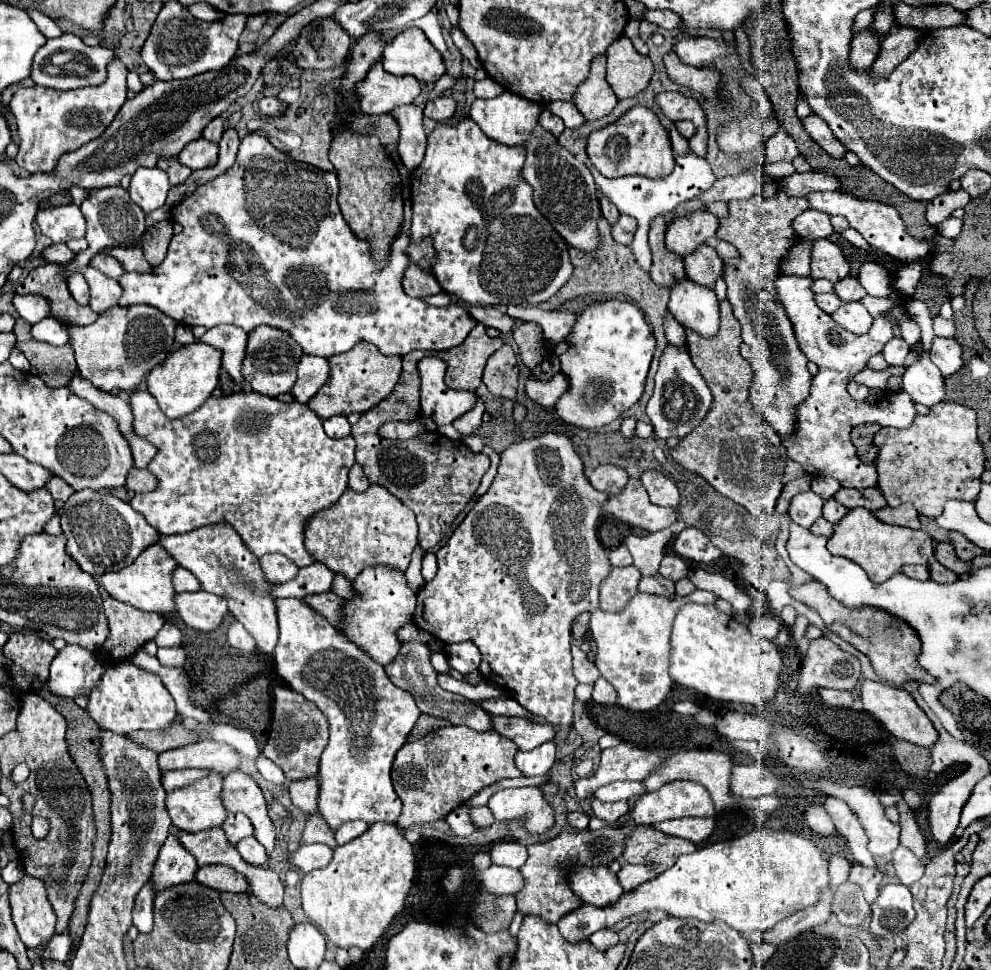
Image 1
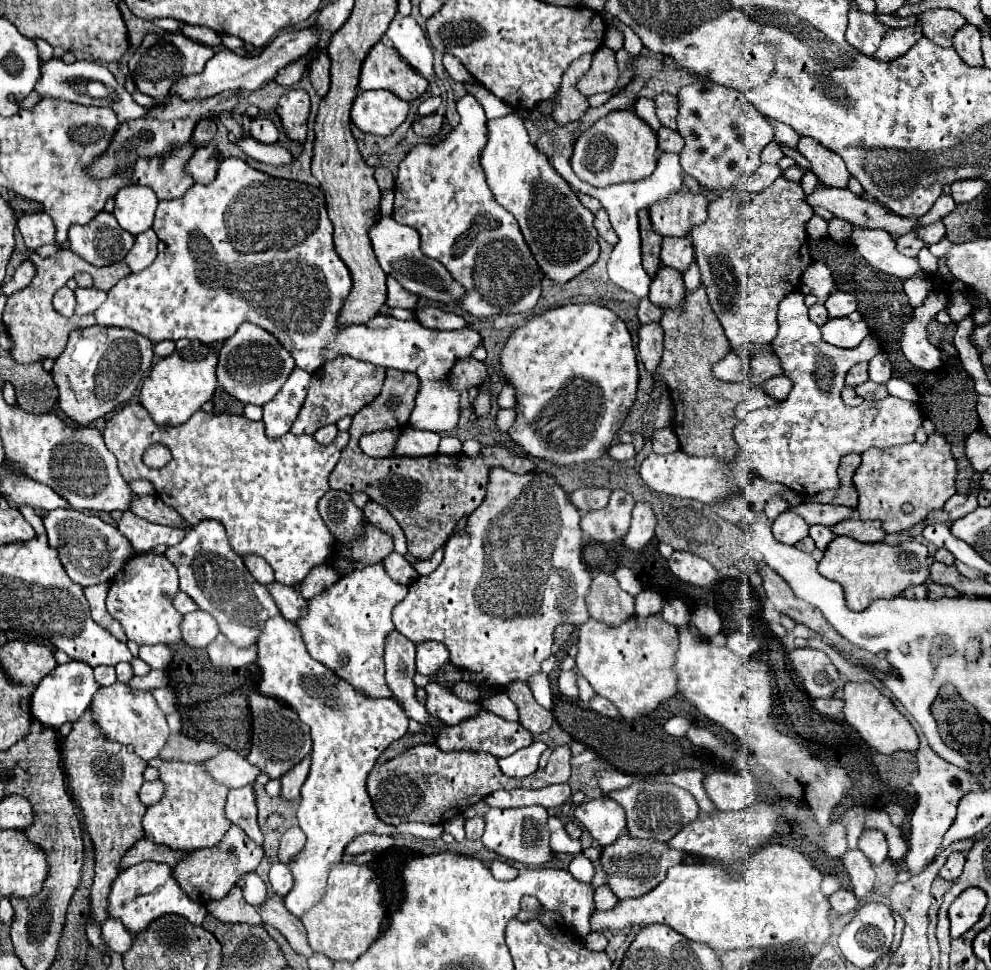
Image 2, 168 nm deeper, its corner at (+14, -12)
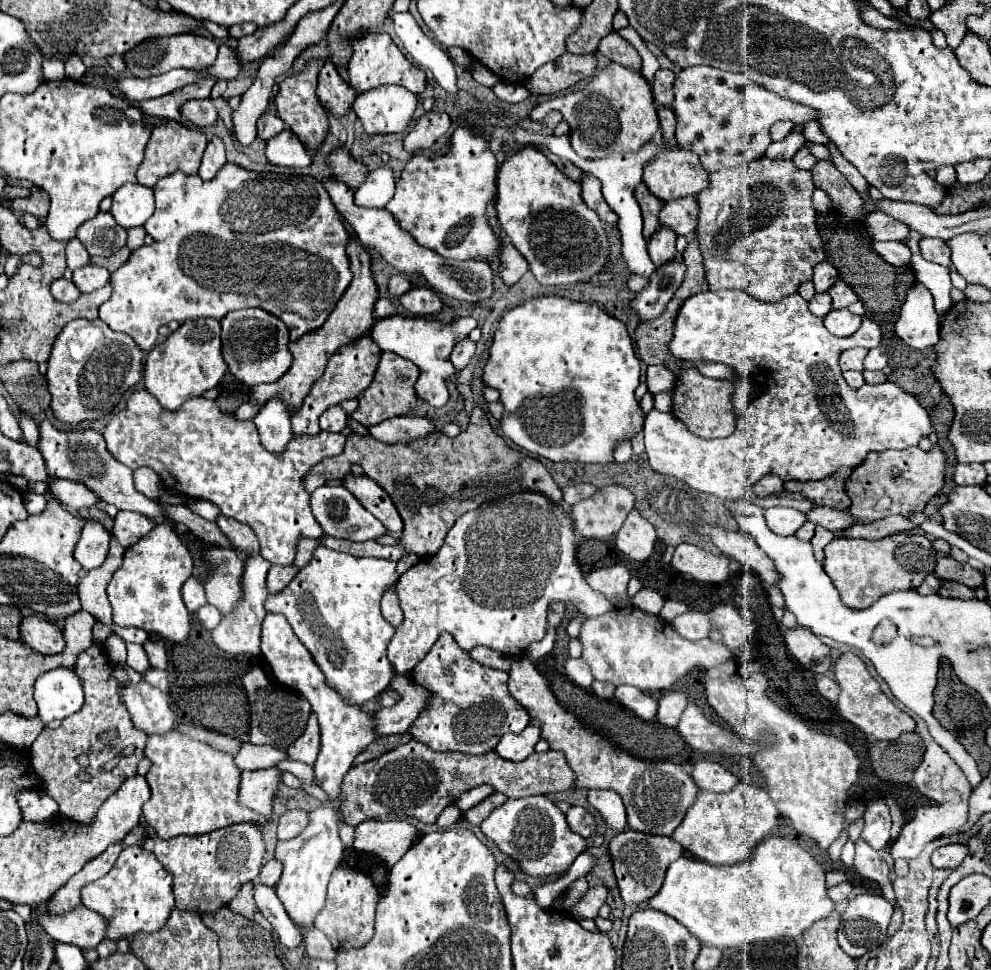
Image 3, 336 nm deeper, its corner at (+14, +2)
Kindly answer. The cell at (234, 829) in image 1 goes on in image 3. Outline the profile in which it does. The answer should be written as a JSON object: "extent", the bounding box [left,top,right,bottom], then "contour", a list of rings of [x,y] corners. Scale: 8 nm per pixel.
{"extent":[153,822,265,914],"contour":[[[239,822],[227,828],[201,834],[201,836],[177,836],[171,840],[153,838],[153,852],[167,872],[173,874],[173,894],[179,910],[191,910],[197,914],[215,912],[229,904],[239,886],[251,882],[261,872],[261,860],[265,854],[265,842],[261,826],[253,822]]]}

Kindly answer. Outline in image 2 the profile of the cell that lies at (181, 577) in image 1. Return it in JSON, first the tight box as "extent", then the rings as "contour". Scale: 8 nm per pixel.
{"extent":[173,592,197,614],"contour":[[[177,592],[173,604],[175,604],[175,608],[181,614],[189,614],[189,612],[195,612],[197,610],[197,604],[193,600],[189,600],[189,596],[185,596],[185,592]]]}

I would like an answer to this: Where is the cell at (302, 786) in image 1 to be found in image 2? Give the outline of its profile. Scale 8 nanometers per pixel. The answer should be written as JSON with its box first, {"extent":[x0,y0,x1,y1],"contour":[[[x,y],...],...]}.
{"extent":[281,756,311,800],"contour":[[[305,756],[305,760],[295,764],[289,772],[285,772],[285,776],[281,776],[281,796],[285,800],[299,798],[299,790],[301,790],[303,782],[307,780],[309,766],[311,766],[311,756]]]}

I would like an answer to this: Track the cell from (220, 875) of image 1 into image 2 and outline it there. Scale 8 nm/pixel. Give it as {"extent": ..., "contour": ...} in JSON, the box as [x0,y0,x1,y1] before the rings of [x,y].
{"extent":[207,886,263,924],"contour":[[[235,886],[227,898],[223,900],[213,900],[207,904],[207,912],[211,912],[217,920],[221,922],[231,922],[231,924],[263,924],[261,916],[257,910],[253,910],[243,894],[241,894],[241,888]]]}

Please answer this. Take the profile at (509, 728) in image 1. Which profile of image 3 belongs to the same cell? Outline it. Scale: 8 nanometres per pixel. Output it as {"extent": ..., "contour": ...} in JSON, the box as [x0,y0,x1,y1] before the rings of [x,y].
{"extent":[411,632,529,754],"contour":[[[443,632],[429,654],[413,668],[413,682],[425,686],[433,698],[411,726],[411,736],[433,750],[483,754],[493,750],[503,734],[523,732],[529,726],[529,712],[507,692],[507,672],[481,666],[461,650],[453,636]]]}

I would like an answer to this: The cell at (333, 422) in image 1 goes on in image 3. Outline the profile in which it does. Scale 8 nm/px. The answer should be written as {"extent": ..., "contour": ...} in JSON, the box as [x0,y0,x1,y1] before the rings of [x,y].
{"extent":[321,406,347,432],"contour":[[[341,406],[327,408],[321,414],[321,428],[327,432],[341,432],[345,428],[345,422],[347,422],[347,414],[343,412]]]}

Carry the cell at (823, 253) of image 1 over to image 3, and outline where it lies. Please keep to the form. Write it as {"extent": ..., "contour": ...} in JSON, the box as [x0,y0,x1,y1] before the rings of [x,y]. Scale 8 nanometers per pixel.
{"extent":[813,260,839,292],"contour":[[[827,260],[819,262],[819,264],[815,266],[815,274],[813,274],[815,290],[817,290],[817,292],[827,292],[827,290],[833,286],[833,282],[835,282],[837,276],[839,276],[839,274],[837,274],[837,270],[835,270],[833,264],[829,264]]]}

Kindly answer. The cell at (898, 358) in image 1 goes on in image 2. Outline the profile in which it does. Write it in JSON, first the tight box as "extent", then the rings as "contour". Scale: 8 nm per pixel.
{"extent":[869,352,893,384],"contour":[[[885,352],[877,354],[871,362],[869,362],[869,380],[877,382],[877,384],[885,384],[889,378],[893,376],[891,372],[891,364]]]}

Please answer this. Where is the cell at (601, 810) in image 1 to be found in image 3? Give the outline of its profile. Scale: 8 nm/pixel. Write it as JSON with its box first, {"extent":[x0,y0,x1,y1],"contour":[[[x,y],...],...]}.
{"extent":[587,790,627,830],"contour":[[[589,790],[587,796],[589,804],[601,814],[607,828],[611,830],[625,830],[627,828],[627,814],[623,800],[613,790]]]}

